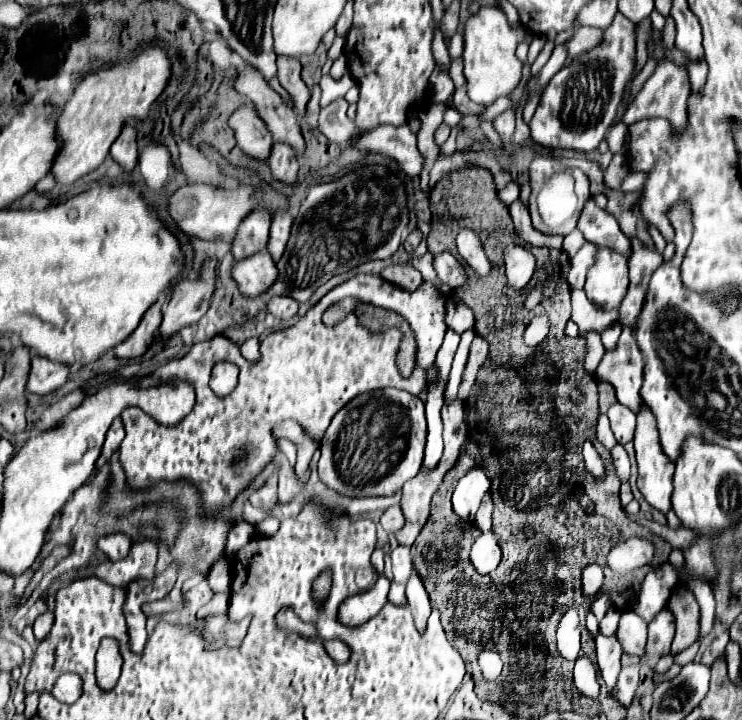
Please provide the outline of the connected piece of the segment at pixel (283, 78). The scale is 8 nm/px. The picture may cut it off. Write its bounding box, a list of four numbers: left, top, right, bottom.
[277,56,309,112]

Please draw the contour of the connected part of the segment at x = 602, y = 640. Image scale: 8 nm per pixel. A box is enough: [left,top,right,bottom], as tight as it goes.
[595,634,623,692]

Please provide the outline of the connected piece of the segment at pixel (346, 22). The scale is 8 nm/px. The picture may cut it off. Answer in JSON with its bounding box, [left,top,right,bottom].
[335,2,353,38]

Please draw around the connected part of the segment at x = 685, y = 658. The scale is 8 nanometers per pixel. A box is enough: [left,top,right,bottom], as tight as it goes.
[675,642,699,666]

